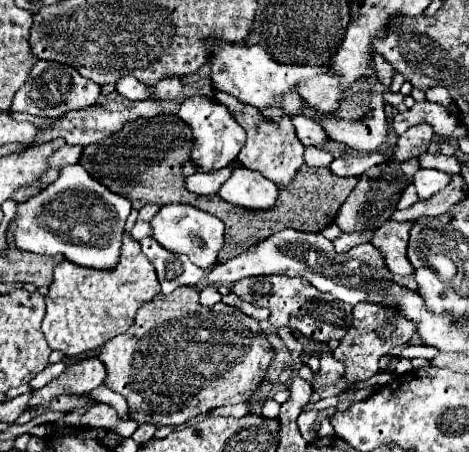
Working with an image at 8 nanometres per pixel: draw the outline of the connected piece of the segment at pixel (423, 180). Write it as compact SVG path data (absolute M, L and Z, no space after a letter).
M419 169L419 173L415 175L413 185L417 189L419 201L427 201L431 195L441 191L449 181L451 181L449 173L435 171L435 169Z

